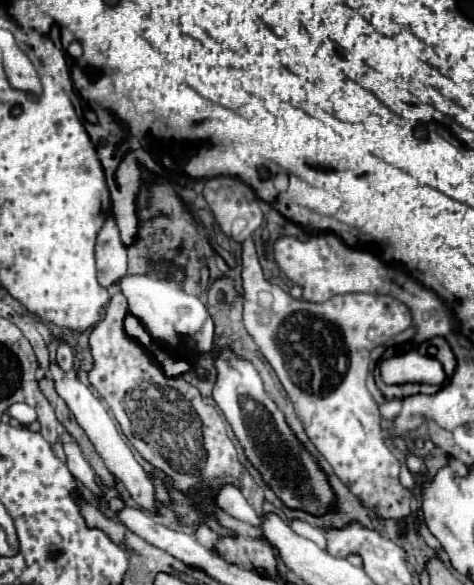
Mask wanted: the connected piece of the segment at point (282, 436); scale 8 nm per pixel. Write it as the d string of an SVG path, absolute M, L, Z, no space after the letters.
M223 350L215 358L215 368L217 382L213 398L233 426L233 432L241 442L247 458L261 472L263 480L273 488L273 492L285 502L285 506L301 508L317 516L333 508L335 494L327 482L327 476L319 470L317 460L303 448L303 444L287 426L283 412L265 392L255 366L237 358L231 350Z

